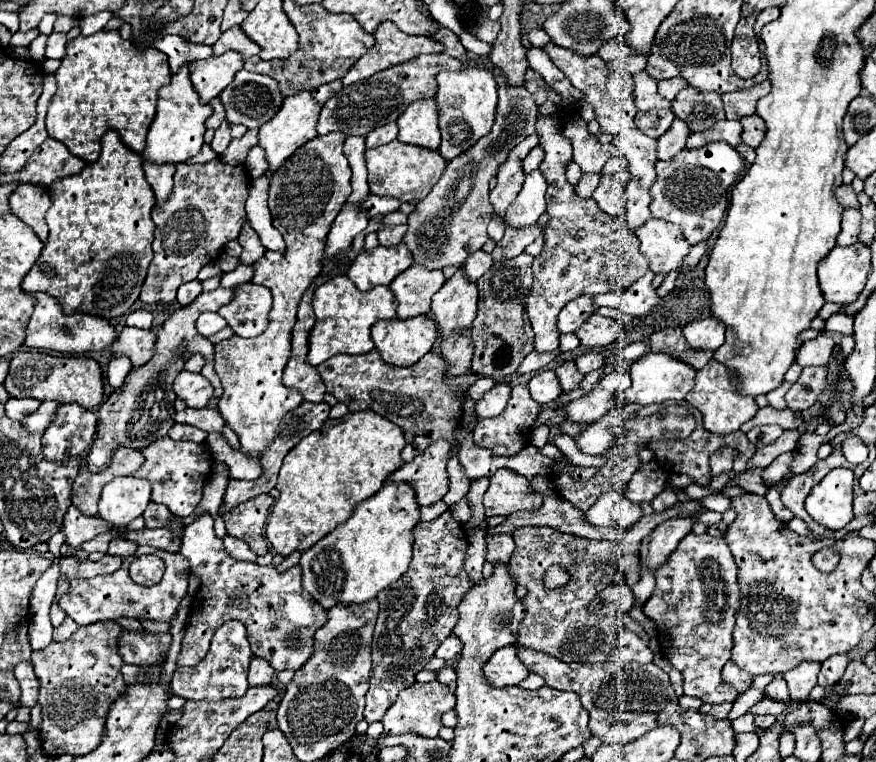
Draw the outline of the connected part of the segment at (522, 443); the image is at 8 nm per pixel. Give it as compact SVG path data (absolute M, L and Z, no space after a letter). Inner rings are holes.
M513 386L513 394L511 394L511 400L505 406L505 410L495 418L479 420L479 424L473 428L473 440L483 448L493 450L493 454L497 454L497 456L513 456L529 444L531 426L533 426L539 410L541 410L541 406L531 398L527 386Z

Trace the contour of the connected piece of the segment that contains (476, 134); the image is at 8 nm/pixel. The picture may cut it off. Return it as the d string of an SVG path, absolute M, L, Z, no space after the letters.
M465 66L459 72L441 72L437 76L437 108L439 108L439 128L441 128L441 146L439 154L445 160L453 160L465 154L479 138L487 136L493 126L493 116L497 108L497 82L491 70Z

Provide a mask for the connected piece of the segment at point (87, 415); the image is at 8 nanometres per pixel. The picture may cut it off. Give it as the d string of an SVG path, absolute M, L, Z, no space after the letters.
M77 404L61 406L57 420L43 434L43 454L49 460L81 456L89 450L97 428L97 416Z

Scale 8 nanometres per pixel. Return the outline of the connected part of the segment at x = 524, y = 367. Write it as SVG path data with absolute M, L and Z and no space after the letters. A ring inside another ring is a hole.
M553 350L553 352L531 352L519 366L519 374L531 374L537 370L543 370L545 366L549 366L557 356L561 354L561 350Z

